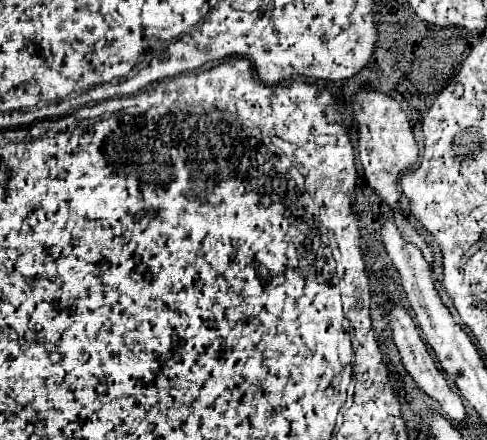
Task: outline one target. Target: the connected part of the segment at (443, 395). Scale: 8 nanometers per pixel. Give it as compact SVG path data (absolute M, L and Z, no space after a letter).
M393 307L391 313L389 313L389 323L391 323L391 329L393 329L393 341L401 353L401 361L403 361L403 367L409 371L409 375L415 379L415 383L419 385L421 391L425 391L431 399L435 399L439 405L441 405L441 413L447 417L447 419L453 419L457 423L465 423L467 421L467 409L463 405L463 401L451 391L451 387L447 385L447 379L445 375L439 371L439 367L435 365L435 361L431 359L421 335L419 335L419 329L415 325L415 321L411 319L411 315L407 313L407 309L403 307Z

